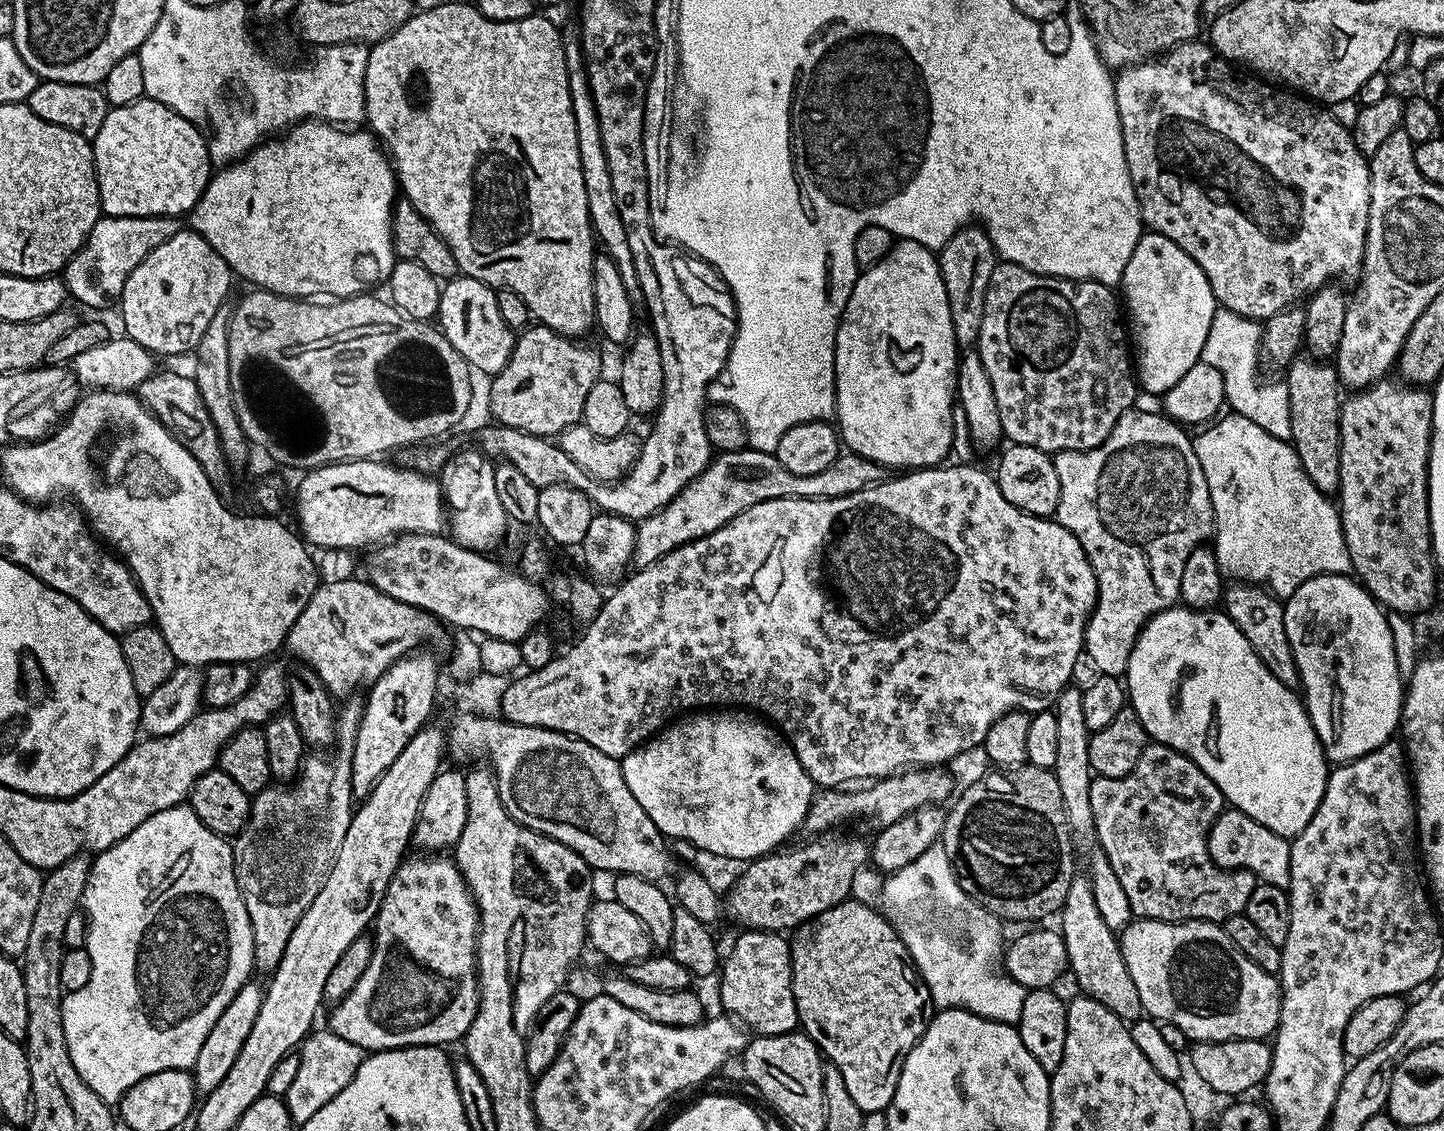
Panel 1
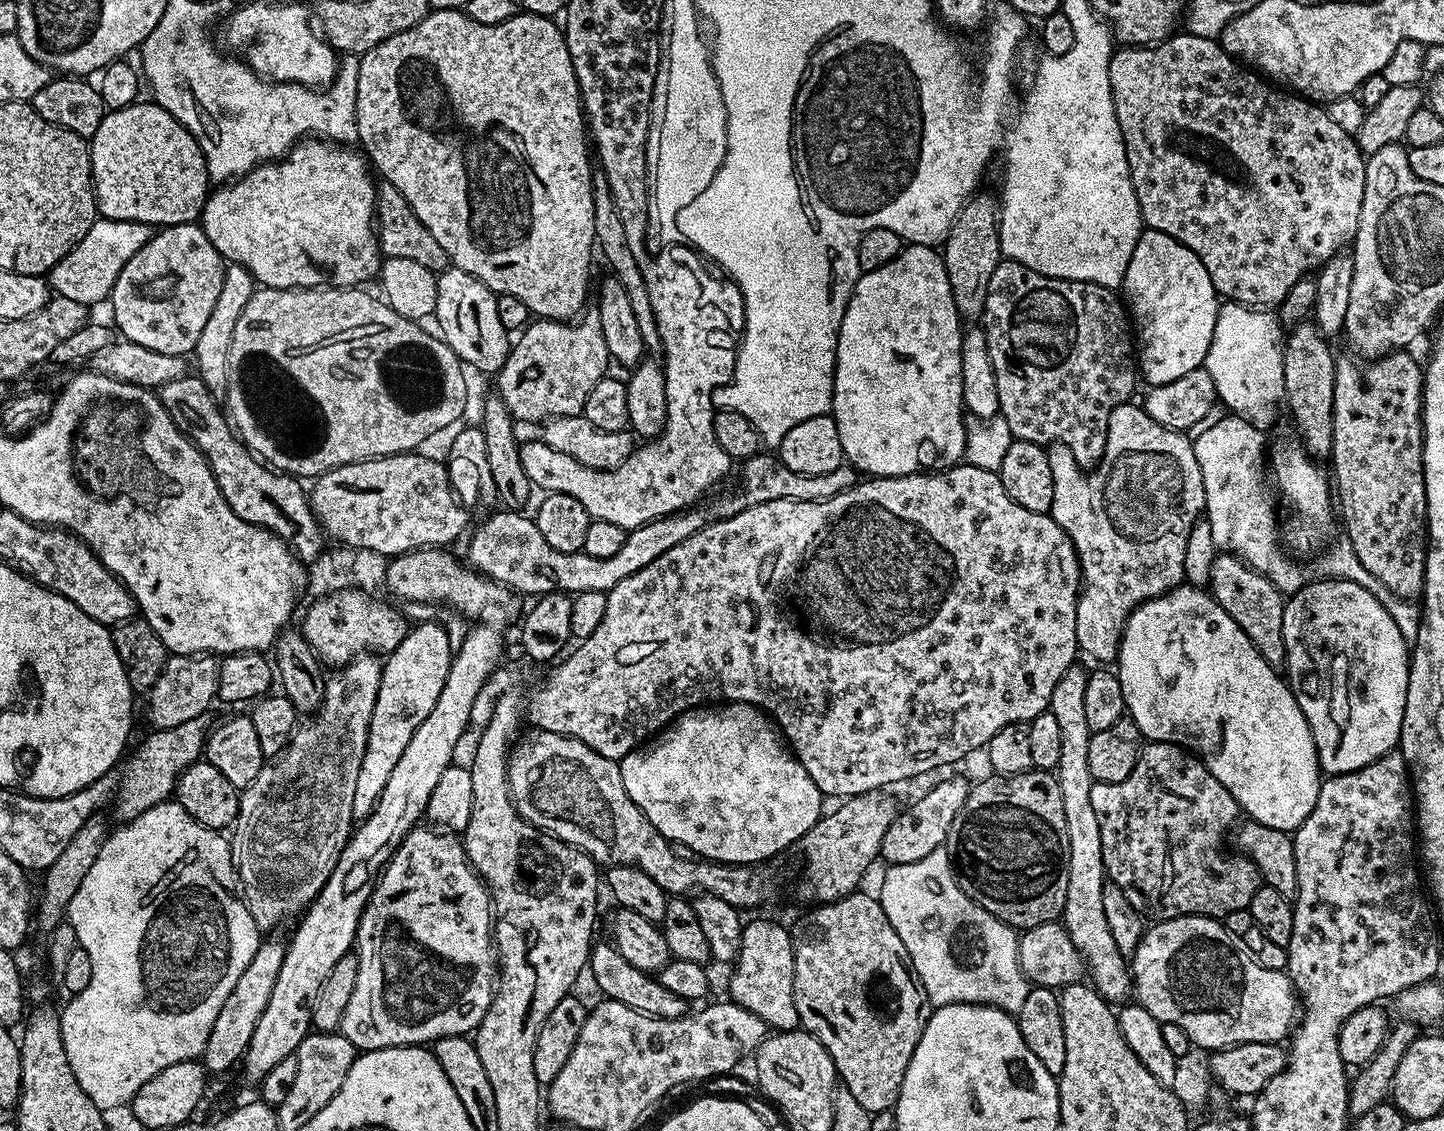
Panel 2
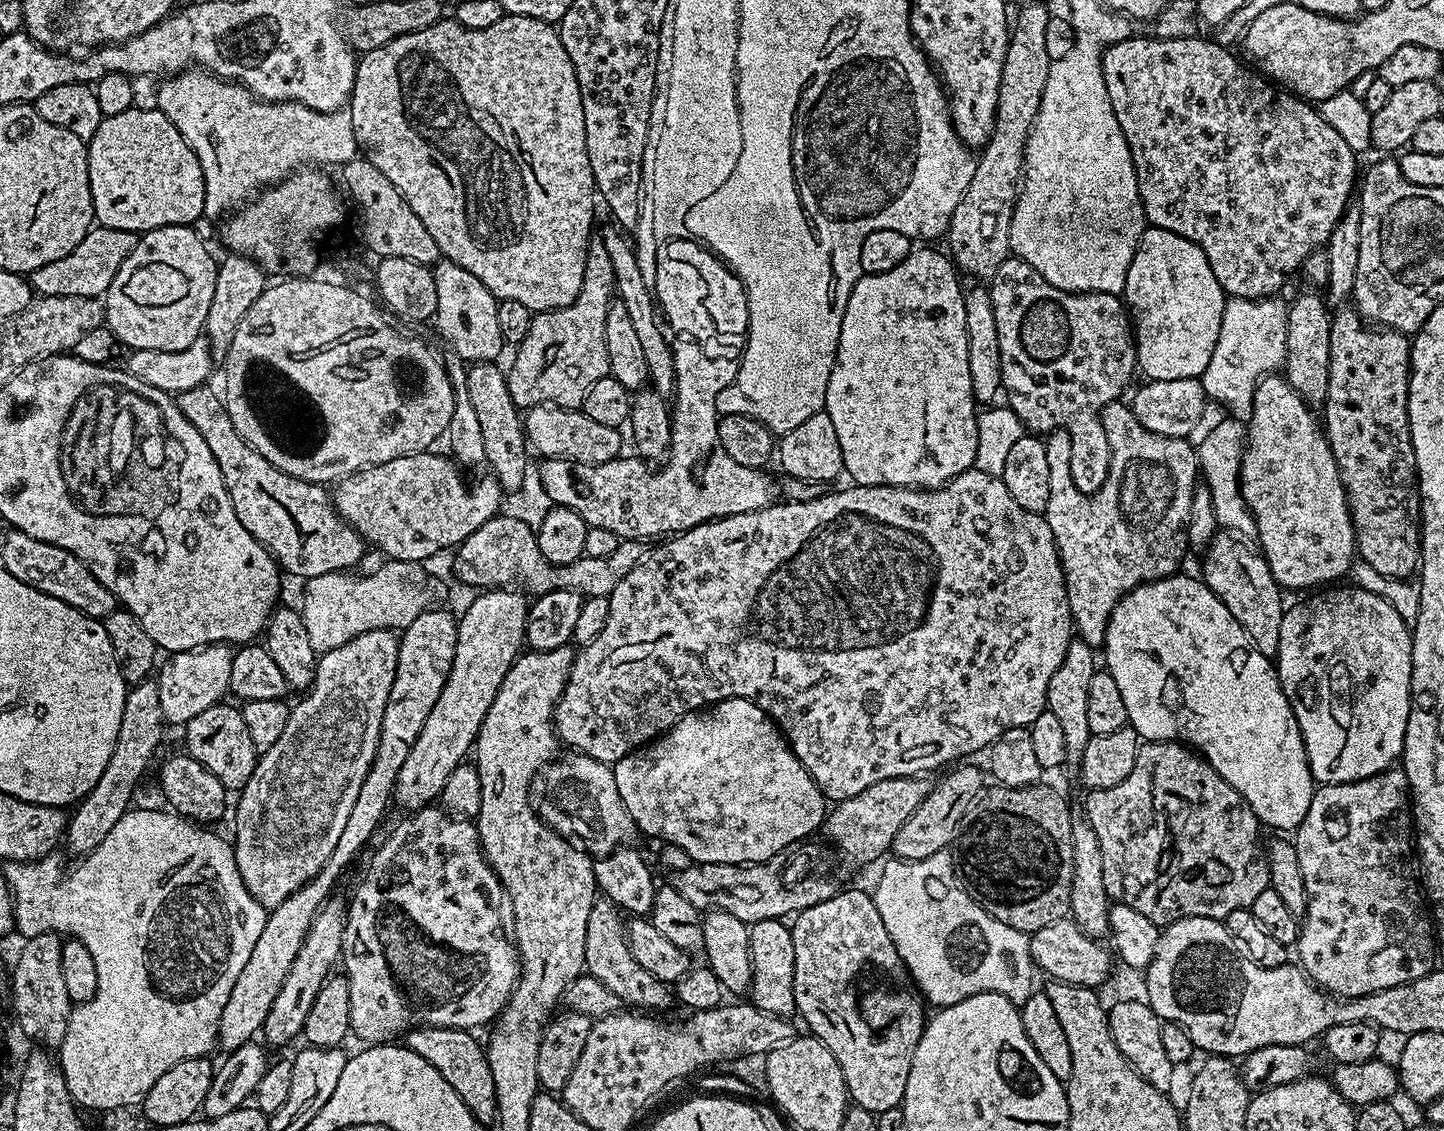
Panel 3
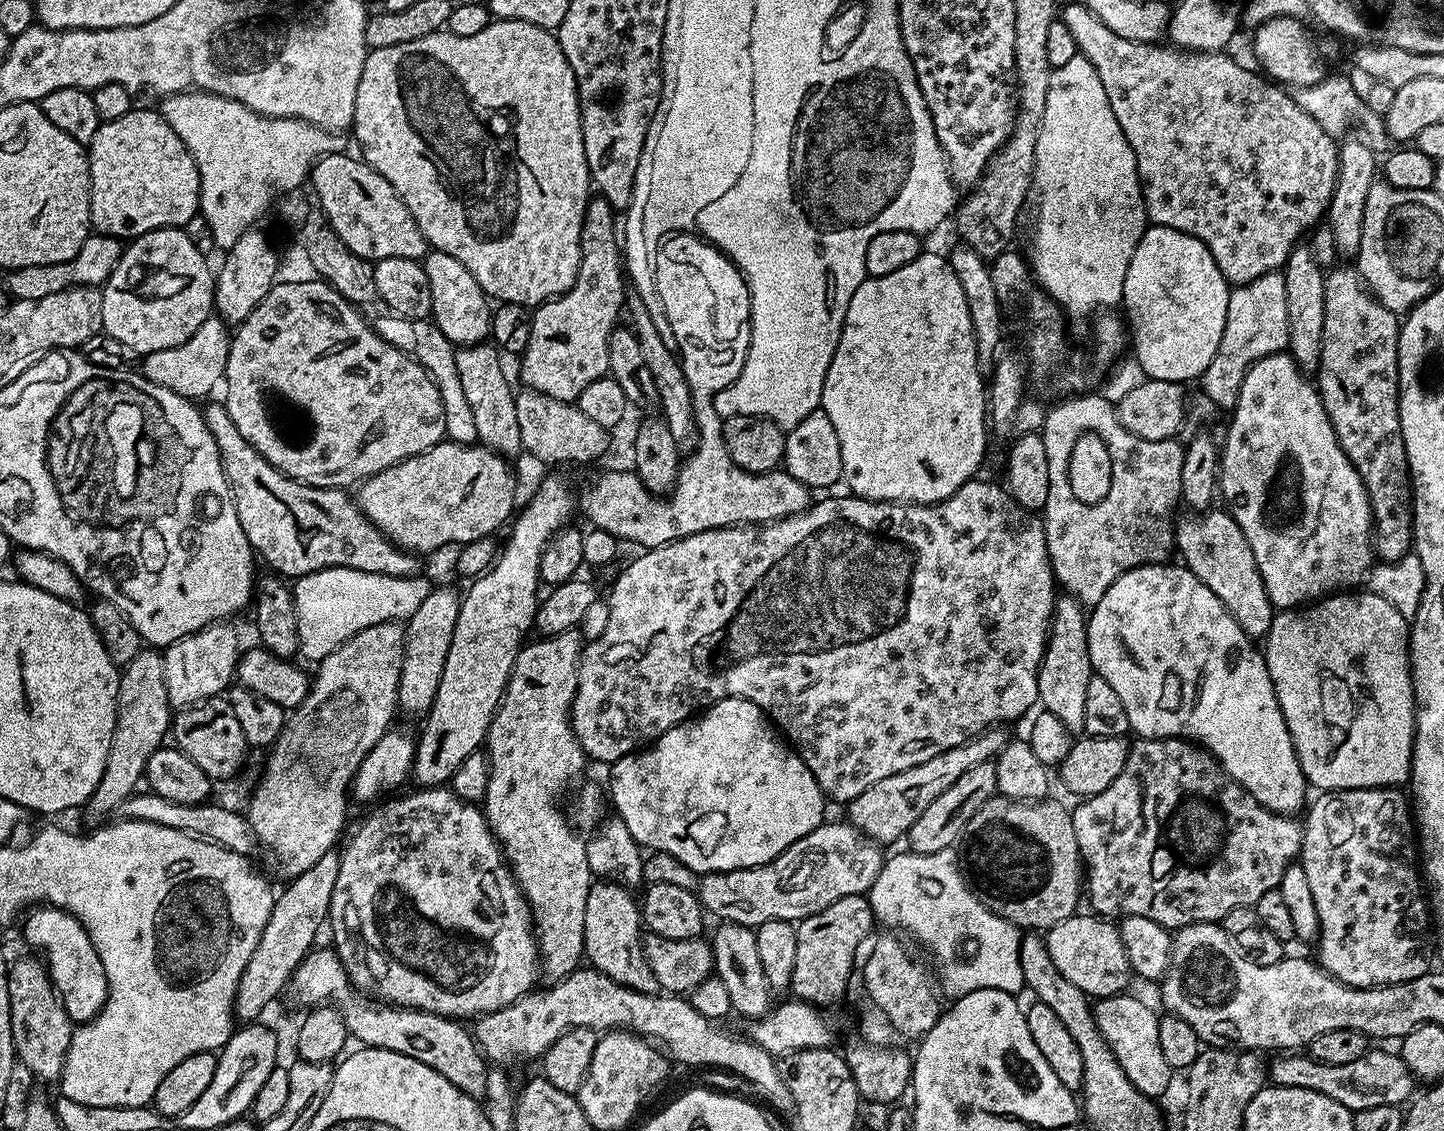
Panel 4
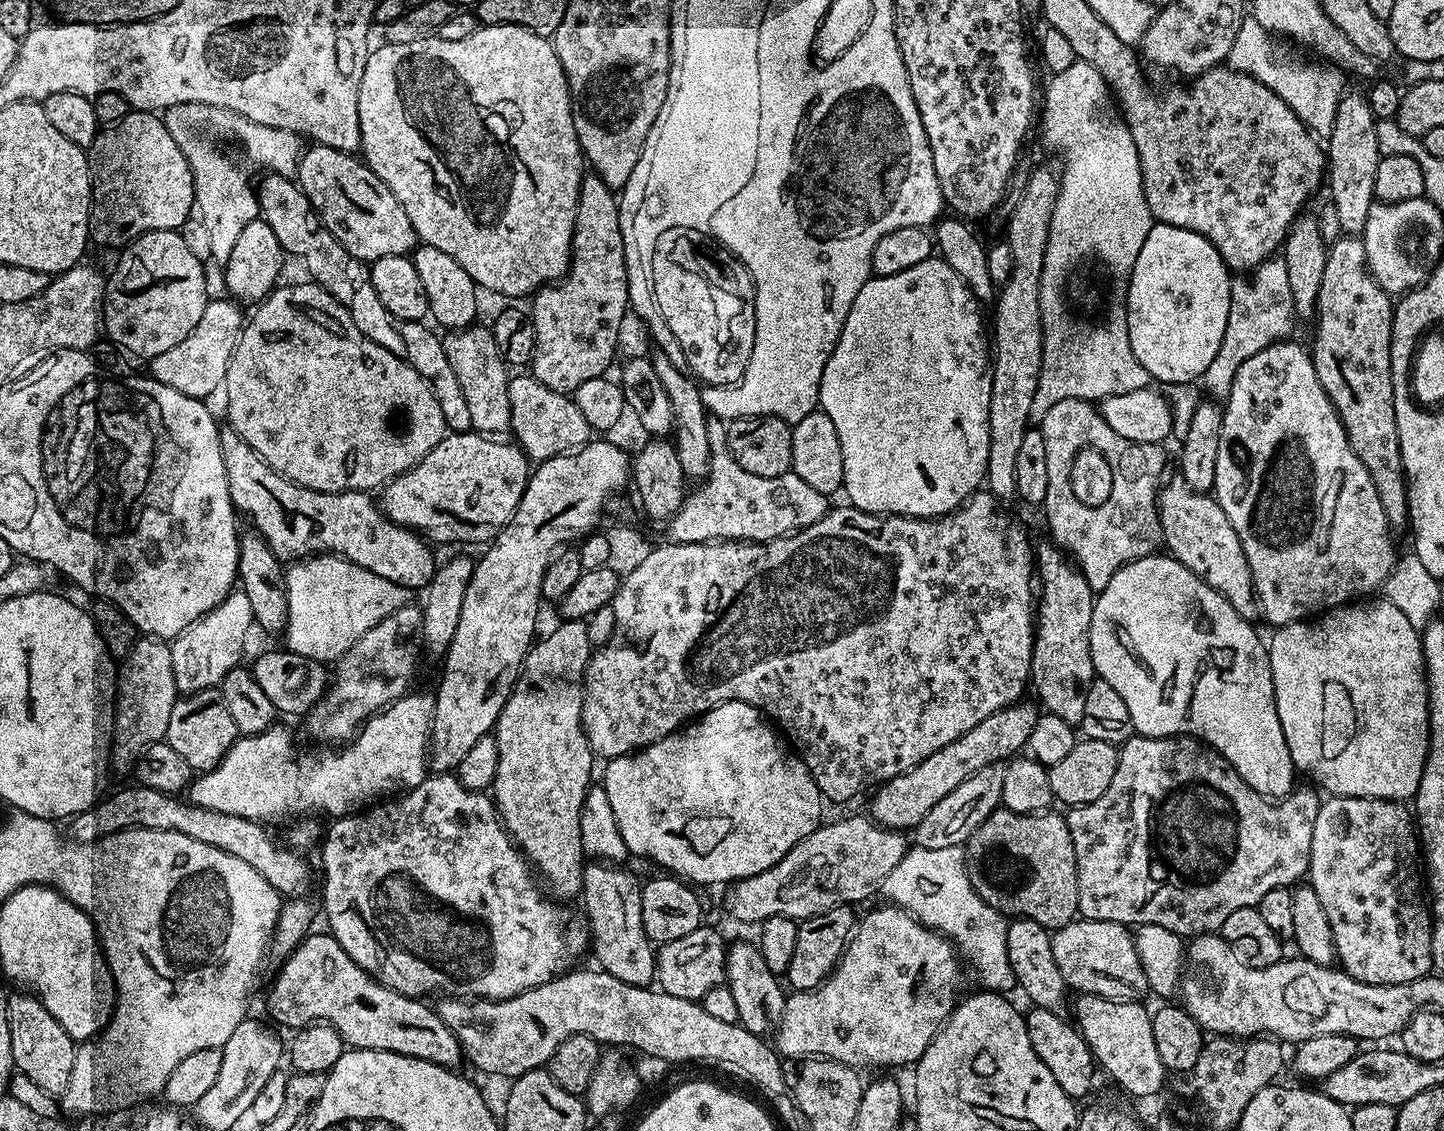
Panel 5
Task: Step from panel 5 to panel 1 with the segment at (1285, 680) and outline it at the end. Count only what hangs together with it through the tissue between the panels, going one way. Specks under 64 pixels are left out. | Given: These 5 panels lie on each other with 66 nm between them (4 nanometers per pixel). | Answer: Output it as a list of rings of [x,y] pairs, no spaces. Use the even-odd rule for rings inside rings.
[[[1351,575],[1310,578],[1302,582],[1283,605],[1284,629],[1286,638],[1290,638],[1296,668],[1300,671],[1304,707],[1308,709],[1325,758],[1333,765],[1348,764],[1389,743],[1402,724],[1406,686],[1399,678],[1392,626],[1385,609]]]

